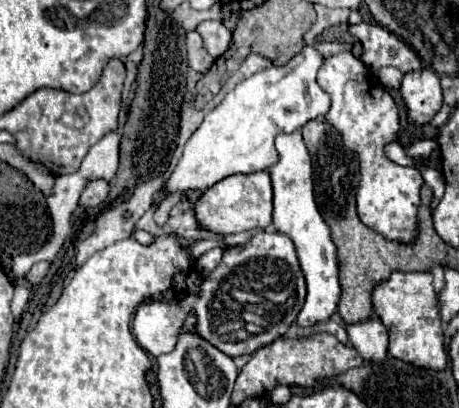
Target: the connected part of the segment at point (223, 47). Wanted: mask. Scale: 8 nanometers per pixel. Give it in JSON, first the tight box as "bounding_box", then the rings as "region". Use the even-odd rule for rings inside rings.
{"bounding_box":[196,20,232,58],"region":[[[220,20],[202,22],[196,30],[204,38],[204,48],[212,58],[220,58],[232,44],[232,32]]]}

